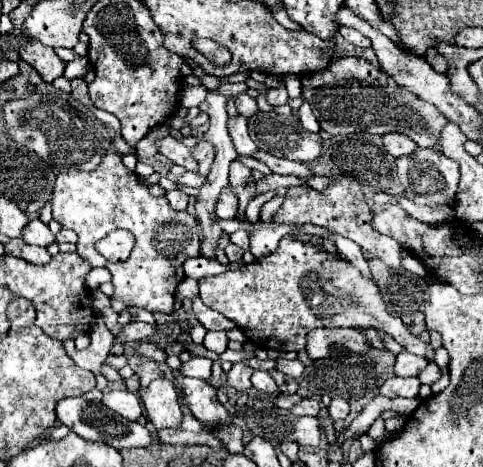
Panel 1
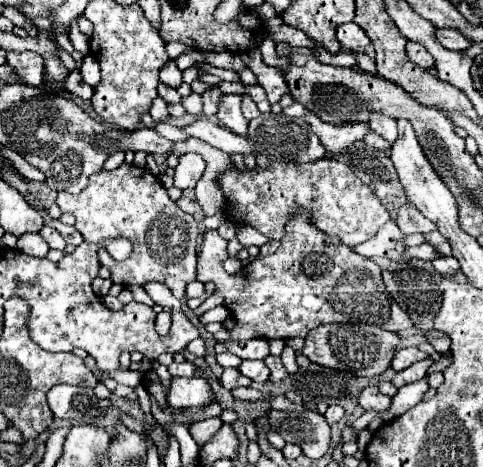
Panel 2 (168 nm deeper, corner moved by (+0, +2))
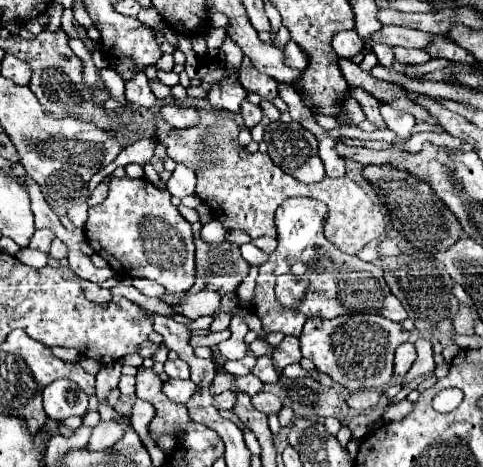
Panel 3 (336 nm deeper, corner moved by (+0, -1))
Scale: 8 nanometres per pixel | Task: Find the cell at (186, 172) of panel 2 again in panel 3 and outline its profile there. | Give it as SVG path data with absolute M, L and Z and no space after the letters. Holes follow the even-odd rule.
M176 165L172 177L168 179L166 183L166 189L170 191L170 195L174 197L188 197L188 195L194 195L194 189L196 189L196 175L192 169L188 169L186 165Z

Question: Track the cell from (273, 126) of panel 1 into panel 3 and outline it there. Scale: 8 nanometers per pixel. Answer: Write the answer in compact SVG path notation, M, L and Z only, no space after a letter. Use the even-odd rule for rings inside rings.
M272 121L266 125L264 141L268 143L270 159L300 183L320 183L326 177L316 137L300 127L300 123Z

